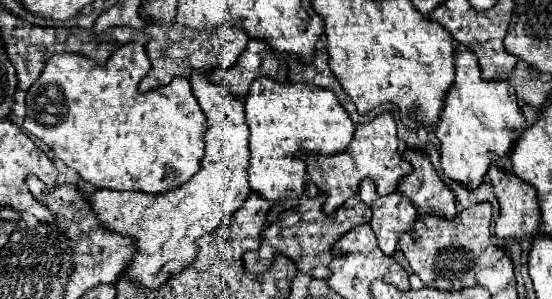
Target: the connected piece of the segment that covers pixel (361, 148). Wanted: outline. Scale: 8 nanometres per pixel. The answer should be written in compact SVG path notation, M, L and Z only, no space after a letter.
M380 114L372 122L360 124L356 128L354 140L350 148L344 154L338 156L304 156L306 170L310 180L326 194L326 202L322 210L326 214L332 214L338 210L350 196L358 192L358 186L364 178L372 178L376 184L376 192L380 196L386 196L390 192L398 190L400 178L408 176L412 172L412 166L404 162L404 158L398 154L398 138L396 138L396 122L392 114Z

